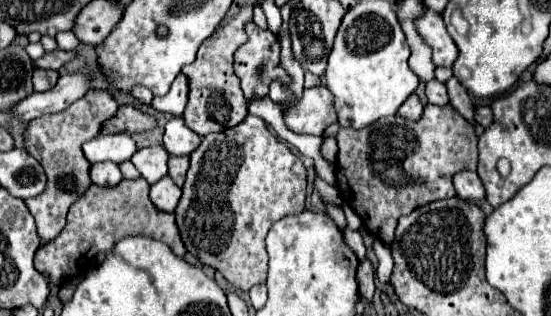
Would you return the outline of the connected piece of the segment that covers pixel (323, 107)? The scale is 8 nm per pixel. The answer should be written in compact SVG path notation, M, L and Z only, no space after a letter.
M324 85L304 89L302 99L284 111L286 127L304 135L322 135L324 129L336 121L332 93Z

